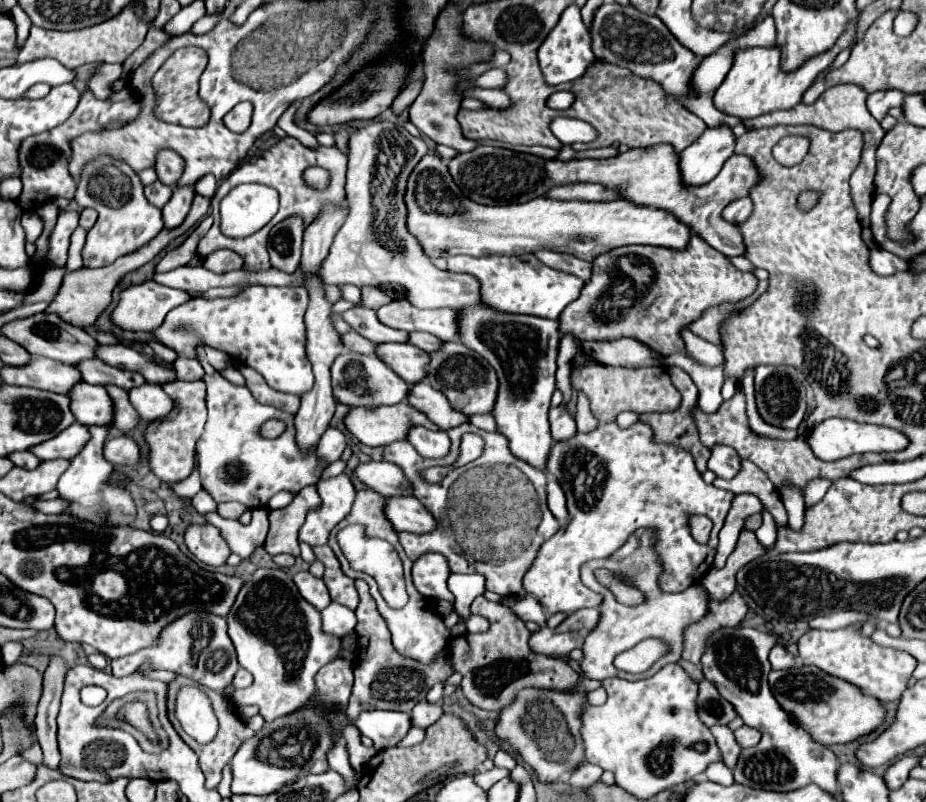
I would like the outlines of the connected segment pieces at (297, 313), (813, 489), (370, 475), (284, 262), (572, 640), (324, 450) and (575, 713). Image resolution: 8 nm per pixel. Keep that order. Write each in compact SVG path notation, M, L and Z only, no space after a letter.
M247 287L243 293L239 293L233 299L201 299L201 301L189 301L187 305L179 305L173 309L165 323L155 329L155 337L171 347L177 355L183 357L197 357L195 347L197 345L209 345L215 347L231 357L237 357L243 365L251 365L257 369L267 385L271 385L277 391L301 395L307 393L313 387L313 371L311 363L305 355L305 311L307 311L309 295L303 287Z
M817 479L815 483L811 481L805 489L805 509L809 509L809 505L813 505L813 503L819 503L823 499L823 495L827 493L829 485L831 485L831 481L827 481L827 479L821 479L821 481Z
M371 461L355 469L357 477L373 491L383 493L385 497L407 497L411 493L411 483L403 477L403 471L389 461Z
M289 217L281 221L269 233L269 257L271 265L285 273L295 273L301 259L301 241L303 241L303 221L299 217Z
M581 609L581 611L571 613L555 629L541 627L533 631L529 645L531 649L535 649L535 653L563 657L583 645L591 627L595 627L595 609Z
M329 427L323 433L323 437L321 437L319 445L317 445L317 451L319 451L321 459L325 459L327 463L333 463L333 461L337 461L341 457L345 445L347 445L347 441L345 441L343 431L339 431L335 427Z
M523 689L517 701L501 711L497 737L513 745L523 755L525 763L535 769L539 781L557 781L583 761L583 741L579 729L585 701L585 689L575 689L575 693Z

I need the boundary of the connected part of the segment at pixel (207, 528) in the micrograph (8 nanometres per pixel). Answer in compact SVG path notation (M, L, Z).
M189 525L183 533L187 549L205 565L219 567L227 563L227 557L231 555L231 549L227 547L227 541L223 541L219 529L213 525Z

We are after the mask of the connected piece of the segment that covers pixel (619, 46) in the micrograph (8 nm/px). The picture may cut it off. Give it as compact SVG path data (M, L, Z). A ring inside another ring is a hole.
M605 3L597 9L591 27L593 53L605 63L613 63L629 69L631 73L653 79L665 87L671 95L685 95L689 91L689 79L699 59L687 53L683 45L671 35L671 31L657 19L639 13L635 7L623 7L619 3Z

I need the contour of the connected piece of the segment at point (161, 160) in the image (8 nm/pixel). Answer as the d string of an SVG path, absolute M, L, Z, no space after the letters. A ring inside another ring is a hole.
M161 151L157 155L157 165L155 165L157 177L159 181L163 181L163 185L175 185L183 173L183 159L175 153L175 151Z

